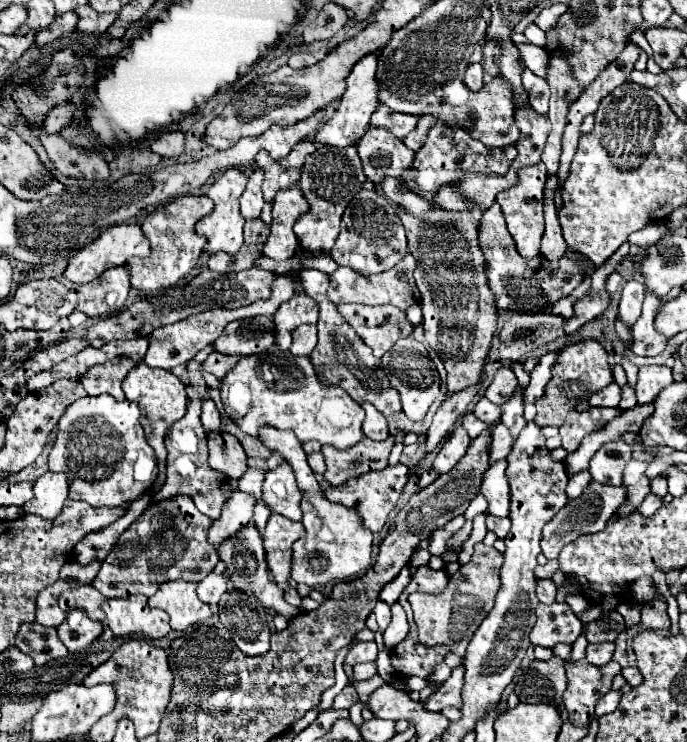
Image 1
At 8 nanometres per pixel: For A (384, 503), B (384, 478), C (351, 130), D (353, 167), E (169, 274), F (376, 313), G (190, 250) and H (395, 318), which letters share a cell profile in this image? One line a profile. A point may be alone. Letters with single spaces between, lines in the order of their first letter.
A B
C
D
E G
F H

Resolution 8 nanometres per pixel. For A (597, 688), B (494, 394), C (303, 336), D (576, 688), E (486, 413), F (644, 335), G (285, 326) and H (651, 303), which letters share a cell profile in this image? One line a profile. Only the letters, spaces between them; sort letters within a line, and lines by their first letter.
A D
B
C
E
F H
G

